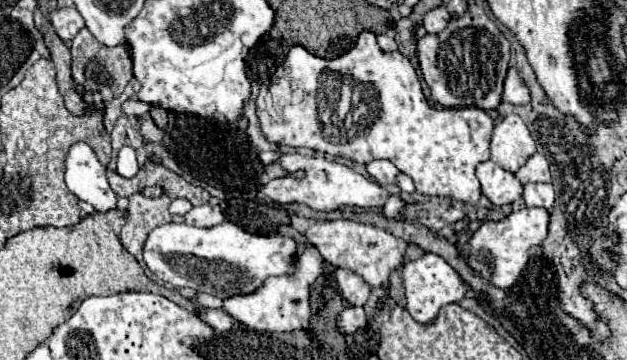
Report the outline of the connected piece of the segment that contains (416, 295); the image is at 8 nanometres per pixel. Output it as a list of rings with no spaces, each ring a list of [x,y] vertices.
[[[423,254],[419,260],[413,260],[403,266],[403,286],[407,294],[407,310],[417,322],[435,320],[439,308],[443,304],[459,302],[467,294],[467,286],[459,278],[459,274],[437,254]]]

